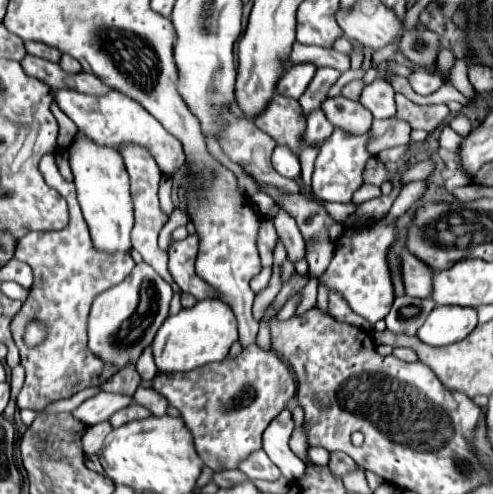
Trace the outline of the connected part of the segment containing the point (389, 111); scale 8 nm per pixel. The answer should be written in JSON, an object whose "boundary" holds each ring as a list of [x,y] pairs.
{"boundary":[[[376,79],[372,81],[360,95],[360,103],[372,111],[376,119],[386,119],[396,115],[396,103],[394,103],[396,91],[392,89],[388,79]]]}

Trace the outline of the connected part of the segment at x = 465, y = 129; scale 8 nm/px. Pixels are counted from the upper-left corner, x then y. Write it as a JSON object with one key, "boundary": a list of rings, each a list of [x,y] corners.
{"boundary":[[[456,115],[456,117],[452,117],[448,125],[450,125],[458,135],[462,135],[462,137],[468,137],[468,133],[470,133],[470,129],[472,129],[470,121],[468,121],[464,115]]]}

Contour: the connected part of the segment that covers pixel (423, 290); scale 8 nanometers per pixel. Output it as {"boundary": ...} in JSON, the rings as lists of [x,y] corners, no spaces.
{"boundary":[[[410,253],[400,255],[402,267],[402,283],[404,291],[410,297],[430,297],[432,293],[432,271]]]}

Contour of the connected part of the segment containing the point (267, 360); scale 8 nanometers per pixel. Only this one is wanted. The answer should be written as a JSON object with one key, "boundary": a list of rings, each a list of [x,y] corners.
{"boundary":[[[250,345],[236,359],[210,363],[210,365],[192,369],[188,373],[158,373],[152,381],[152,387],[166,397],[170,407],[180,411],[180,417],[190,429],[196,443],[196,451],[202,457],[204,465],[210,467],[212,471],[226,471],[226,469],[238,469],[242,459],[262,449],[262,433],[268,427],[268,423],[294,397],[296,379],[274,351],[262,351],[256,345]]]}

